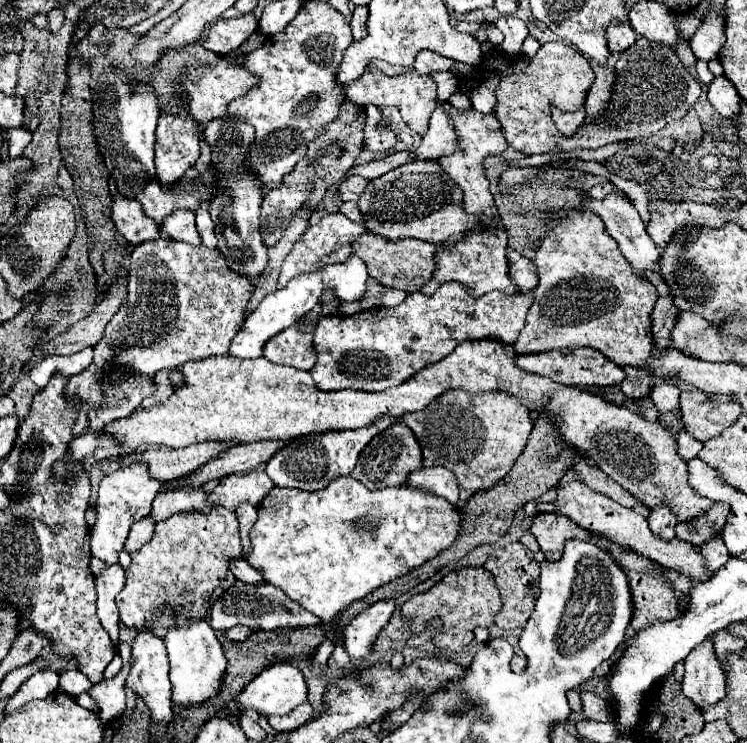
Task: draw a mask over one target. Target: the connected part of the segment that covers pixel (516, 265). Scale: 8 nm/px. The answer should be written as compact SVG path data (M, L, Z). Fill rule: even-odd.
M510 251L508 263L510 263L510 277L512 277L512 281L516 281L516 285L522 291L536 289L536 265L528 257L524 257L516 251Z

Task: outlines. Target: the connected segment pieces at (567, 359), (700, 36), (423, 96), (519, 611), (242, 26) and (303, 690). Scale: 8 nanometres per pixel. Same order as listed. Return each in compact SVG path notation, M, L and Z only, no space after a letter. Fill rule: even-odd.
M554 349L556 355L552 353L540 353L530 355L514 356L514 363L525 371L530 373L540 373L550 377L556 383L562 385L570 385L570 387L584 387L584 385L600 385L600 387L608 387L608 385L616 385L618 381L624 381L624 369L616 367L612 361L608 361L602 353L596 353L594 349L576 349L576 351L558 351ZM536 355L536 357L533 357Z
M708 13L702 27L690 39L690 49L696 55L696 59L702 59L702 61L712 59L708 63L708 69L716 77L722 75L722 65L716 59L716 53L720 53L720 45L724 45L724 19L714 13Z
M366 69L366 73L360 79L356 79L356 83L352 81L346 85L346 97L352 103L362 105L362 107L368 103L374 103L376 107L382 107L382 105L398 107L404 123L414 133L424 137L428 131L428 119L432 115L432 109L436 107L436 83L429 75L419 74L414 69L404 71L400 75L394 75L394 77L388 77L388 75L374 71L374 69Z
M510 543L502 549L496 549L490 559L484 563L484 567L492 573L496 587L502 595L504 607L502 611L496 615L496 625L502 629L524 629L524 625L528 623L534 605L536 605L536 597L538 597L538 579L540 579L540 565L536 563L534 555L530 549L526 549L524 543Z
M252 13L236 19L220 19L210 25L200 41L200 45L216 55L226 55L238 49L256 31L256 19Z
M282 661L262 669L240 697L240 707L250 707L258 713L284 715L296 705L308 701L308 687L298 665Z

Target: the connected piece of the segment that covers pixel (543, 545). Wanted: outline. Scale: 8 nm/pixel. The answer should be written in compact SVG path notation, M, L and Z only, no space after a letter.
M540 513L534 519L530 531L538 539L540 551L546 555L546 561L560 561L564 553L564 543L568 539L590 539L590 533L586 529L580 529L574 521L556 513Z

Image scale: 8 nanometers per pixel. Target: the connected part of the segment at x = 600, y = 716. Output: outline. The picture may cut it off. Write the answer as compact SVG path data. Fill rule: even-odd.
M580 693L580 699L582 699L582 709L588 715L588 719L602 721L602 723L612 721L612 709L604 699L600 699L594 693Z

